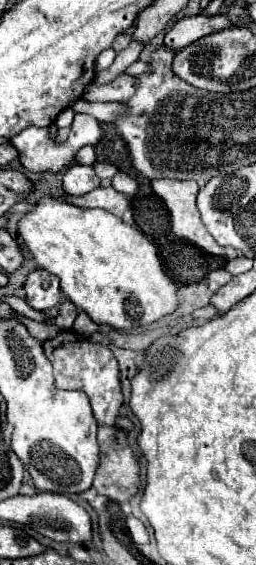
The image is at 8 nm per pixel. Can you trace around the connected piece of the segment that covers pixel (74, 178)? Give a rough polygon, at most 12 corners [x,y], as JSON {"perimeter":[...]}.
{"perimeter":[[73,165],[63,191],[81,197],[101,185],[93,167]]}

